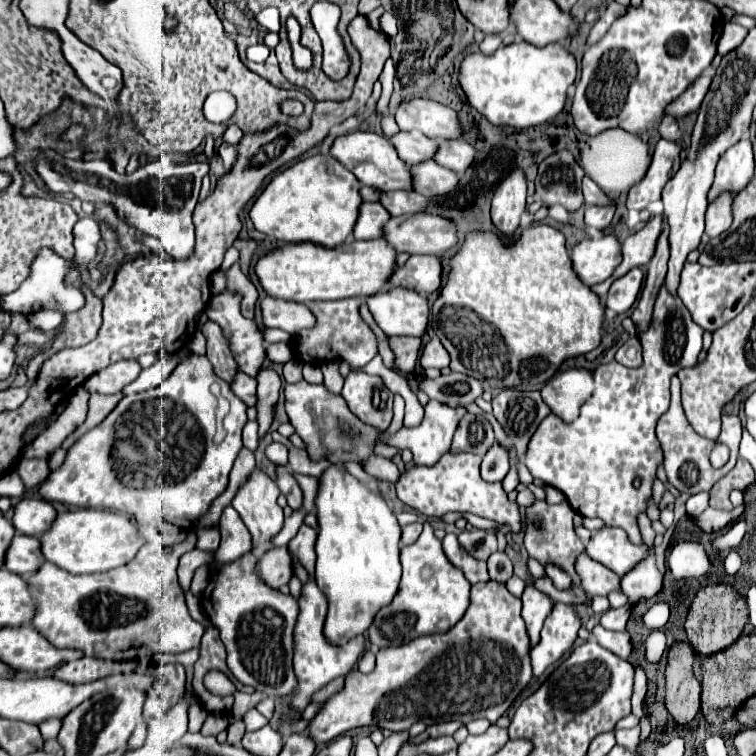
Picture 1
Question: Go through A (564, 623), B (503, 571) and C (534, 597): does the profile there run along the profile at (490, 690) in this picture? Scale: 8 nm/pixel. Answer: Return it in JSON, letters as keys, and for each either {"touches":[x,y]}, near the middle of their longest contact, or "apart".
{"A":{"touches":[531,662]},"B":{"touches":[497,582]},"C":{"touches":[525,622]}}

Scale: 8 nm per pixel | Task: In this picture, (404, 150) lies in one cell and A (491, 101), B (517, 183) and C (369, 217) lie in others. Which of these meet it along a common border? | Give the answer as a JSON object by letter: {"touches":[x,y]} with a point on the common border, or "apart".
{"A":"apart","B":"apart","C":"apart"}

